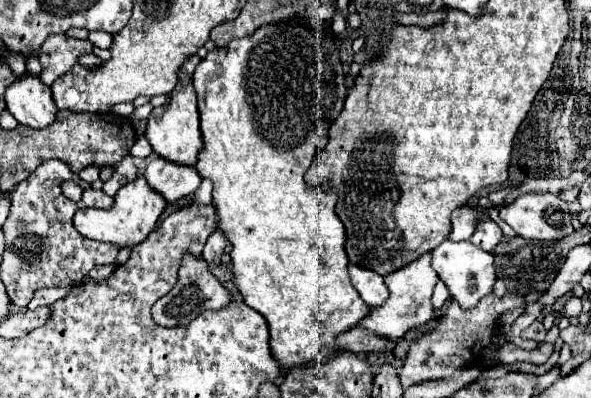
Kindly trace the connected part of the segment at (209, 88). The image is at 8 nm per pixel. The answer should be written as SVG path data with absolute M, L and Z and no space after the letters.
M299 23L267 25L251 37L235 39L223 49L209 51L195 67L193 87L205 143L195 167L201 177L213 183L219 229L233 247L229 253L233 263L231 281L243 295L243 301L265 317L271 339L269 349L281 371L327 363L341 351L335 337L353 329L371 313L355 287L351 287L345 231L335 213L335 191L309 189L303 179L347 97L337 41L331 33L317 37L315 31Z

